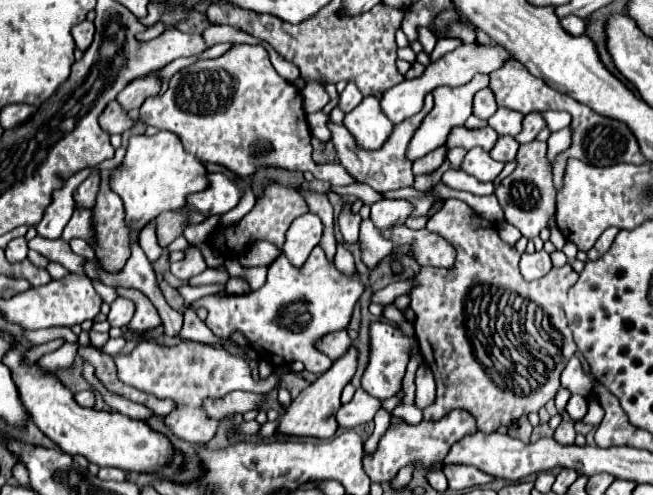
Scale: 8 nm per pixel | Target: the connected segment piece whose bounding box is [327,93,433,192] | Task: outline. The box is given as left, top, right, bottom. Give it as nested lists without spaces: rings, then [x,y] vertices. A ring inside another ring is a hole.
[[[431,93],[425,96],[425,106],[421,112],[417,112],[415,116],[395,124],[391,136],[385,140],[385,144],[377,150],[367,150],[367,148],[361,148],[357,144],[357,140],[353,138],[353,134],[345,128],[345,126],[339,126],[339,124],[333,124],[331,120],[327,122],[329,130],[331,130],[331,142],[337,150],[337,156],[339,156],[339,162],[347,168],[347,172],[359,180],[359,182],[365,182],[369,184],[373,190],[377,192],[387,192],[387,190],[397,190],[397,188],[405,188],[405,186],[413,186],[413,172],[411,172],[411,166],[413,162],[407,158],[407,148],[409,148],[409,142],[415,134],[415,130],[419,128],[421,120],[425,118],[425,114],[433,108],[433,96]]]

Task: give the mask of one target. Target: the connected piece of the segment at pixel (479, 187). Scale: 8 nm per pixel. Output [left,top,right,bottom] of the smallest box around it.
[441,168,495,196]

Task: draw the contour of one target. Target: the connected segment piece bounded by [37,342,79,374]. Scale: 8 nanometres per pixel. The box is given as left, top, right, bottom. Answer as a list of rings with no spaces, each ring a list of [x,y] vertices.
[[[65,342],[59,350],[41,356],[37,360],[37,368],[47,372],[47,374],[55,374],[61,368],[69,368],[73,364],[73,360],[75,360],[77,348],[79,348],[79,342]]]

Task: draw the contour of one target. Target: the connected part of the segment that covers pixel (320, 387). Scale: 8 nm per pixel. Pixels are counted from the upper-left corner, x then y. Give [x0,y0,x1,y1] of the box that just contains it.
[277,348,357,438]

